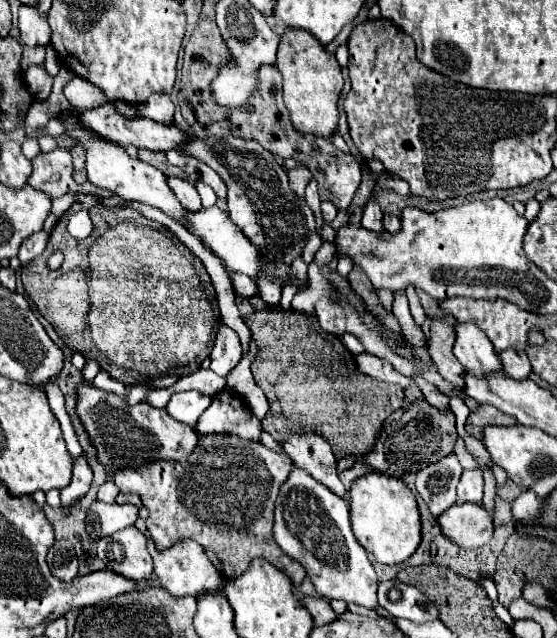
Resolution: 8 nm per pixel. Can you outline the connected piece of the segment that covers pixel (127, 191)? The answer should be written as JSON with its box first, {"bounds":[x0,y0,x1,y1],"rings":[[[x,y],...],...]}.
{"bounds":[67,117,185,223],"rings":[[[77,117],[67,119],[67,131],[73,133],[75,137],[79,137],[81,145],[87,149],[87,167],[85,169],[87,169],[87,181],[89,183],[93,183],[95,187],[101,187],[101,189],[109,189],[109,191],[117,193],[121,199],[139,201],[139,203],[157,207],[165,215],[169,215],[173,221],[181,223],[181,217],[185,217],[185,207],[181,205],[177,195],[171,191],[171,187],[167,185],[165,175],[159,169],[155,169],[151,165],[145,165],[139,159],[129,157],[125,153],[125,149],[121,149],[119,145],[111,145],[109,141],[103,141],[103,139],[91,135],[83,127],[79,127]]]}

